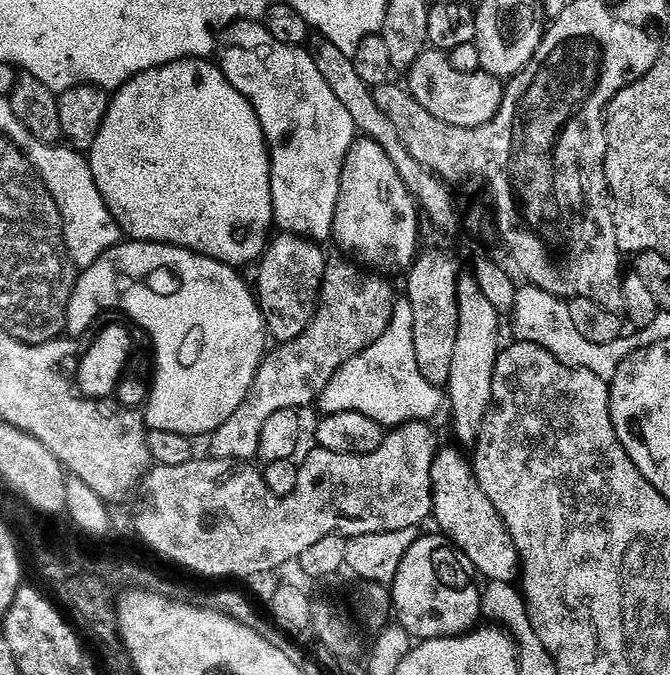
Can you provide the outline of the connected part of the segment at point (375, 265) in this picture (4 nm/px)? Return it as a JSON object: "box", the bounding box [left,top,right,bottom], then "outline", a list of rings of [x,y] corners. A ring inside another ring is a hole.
{"box":[331,138,422,274],"outline":[[[360,138],[353,148],[351,145],[347,149],[340,195],[344,200],[338,198],[331,247],[340,250],[340,236],[344,236],[348,254],[357,256],[355,259],[361,265],[384,274],[410,269],[418,255],[416,243],[422,240],[422,220],[416,217],[418,201],[378,142]],[[348,184],[352,184],[352,188],[348,188]],[[348,196],[352,196],[352,204],[348,204]]]}

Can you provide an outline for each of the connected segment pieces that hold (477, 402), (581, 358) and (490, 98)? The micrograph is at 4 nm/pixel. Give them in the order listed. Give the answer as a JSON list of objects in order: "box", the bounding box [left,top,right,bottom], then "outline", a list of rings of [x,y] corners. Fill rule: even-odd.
[{"box":[446,275,502,434],"outline":[[[475,275],[459,277],[457,290],[457,330],[453,342],[453,364],[450,366],[450,378],[446,387],[446,396],[452,399],[452,412],[456,415],[456,424],[460,428],[468,427],[472,434],[479,433],[484,417],[492,407],[492,379],[496,369],[496,360],[500,357],[500,322],[502,316],[490,304],[479,286]]]},{"box":[510,283,596,371],"outline":[[[525,283],[516,289],[516,305],[510,315],[512,328],[516,331],[515,339],[554,354],[554,358],[558,358],[558,362],[568,368],[585,368],[592,371],[596,368],[596,344],[591,344],[578,334],[570,312],[569,305],[560,297]]]},{"box":[406,50,505,128],"outline":[[[424,50],[410,65],[406,88],[418,105],[434,118],[458,128],[483,128],[498,114],[504,102],[505,81],[489,72],[459,72],[443,51]]]}]

